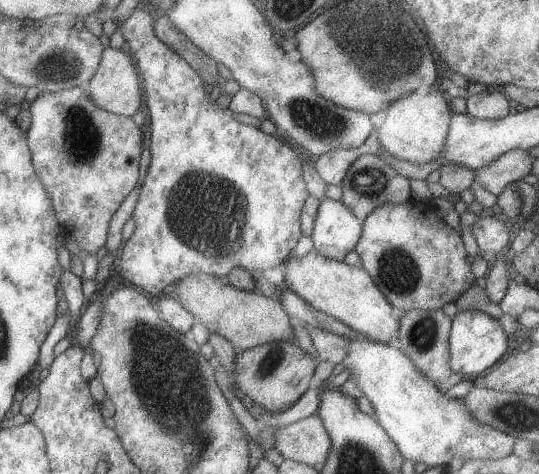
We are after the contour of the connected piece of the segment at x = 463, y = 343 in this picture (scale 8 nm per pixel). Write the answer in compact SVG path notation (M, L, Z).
M478 310L457 311L452 317L448 334L450 359L448 365L453 372L475 378L487 370L507 350L507 335L498 319Z

